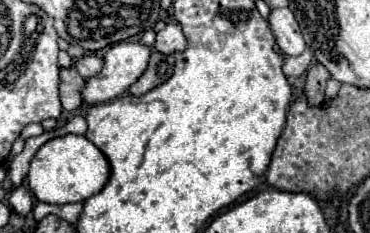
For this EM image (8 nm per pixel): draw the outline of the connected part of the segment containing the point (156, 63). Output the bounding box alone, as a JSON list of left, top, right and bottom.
[130,51,174,97]

